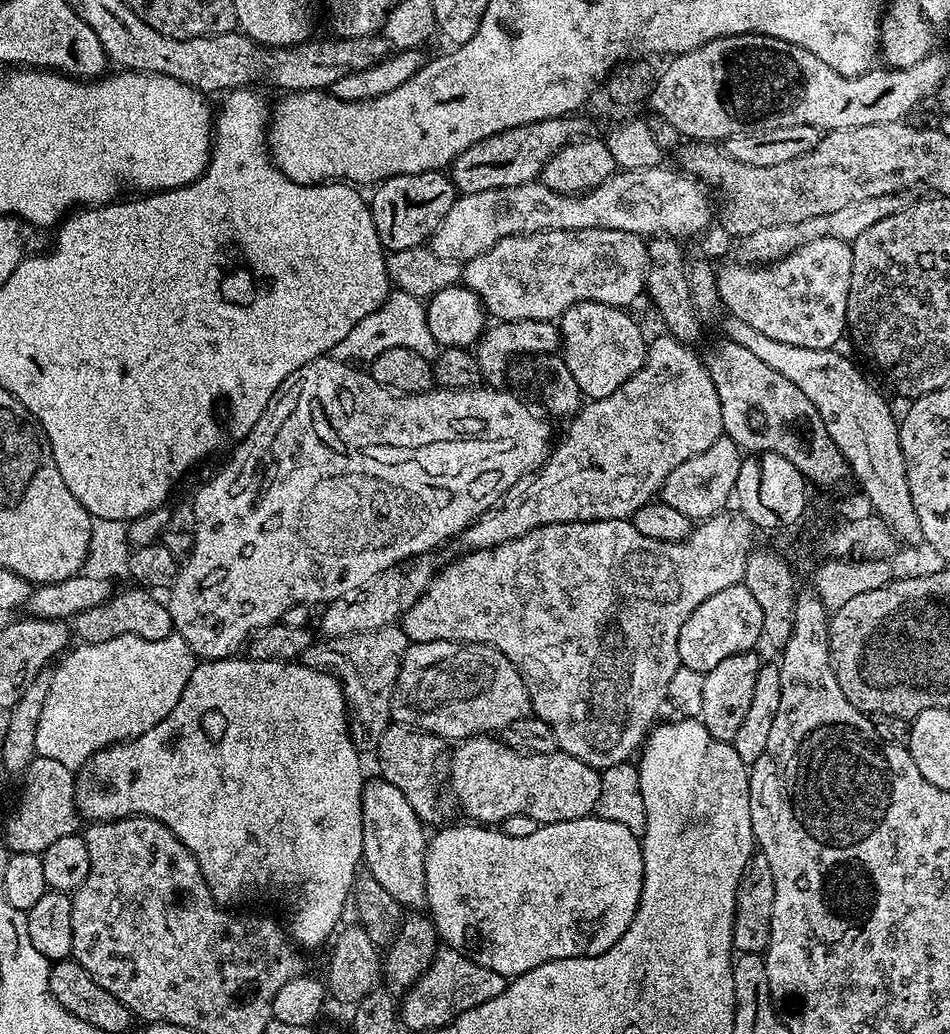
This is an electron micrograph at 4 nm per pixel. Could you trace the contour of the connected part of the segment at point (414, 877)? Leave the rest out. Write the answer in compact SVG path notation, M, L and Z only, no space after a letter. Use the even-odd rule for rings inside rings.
M382 778L365 779L362 790L362 864L367 875L373 876L390 893L397 905L405 904L408 910L425 907L424 850L425 825L420 816L406 802L406 794Z

